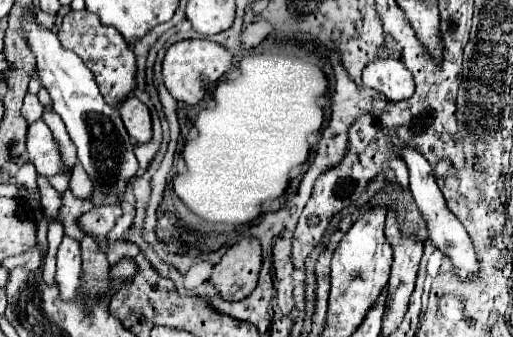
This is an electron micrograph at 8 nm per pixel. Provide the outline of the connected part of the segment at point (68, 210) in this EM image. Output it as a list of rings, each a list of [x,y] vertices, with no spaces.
[[[70,189],[62,195],[62,199],[64,199],[64,205],[62,205],[62,209],[60,209],[60,219],[62,219],[62,223],[64,223],[64,231],[66,231],[70,237],[74,237],[74,239],[82,239],[84,233],[82,233],[80,227],[76,225],[76,217],[84,215],[84,213],[90,211],[94,205],[90,205],[90,199],[76,199]]]

